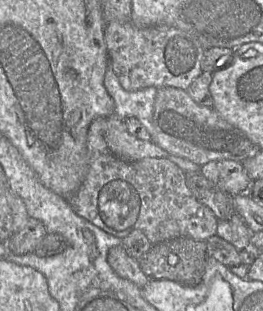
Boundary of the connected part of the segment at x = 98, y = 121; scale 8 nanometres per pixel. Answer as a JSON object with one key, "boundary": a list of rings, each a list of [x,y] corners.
{"boundary":[[[96,118],[87,134],[88,170],[77,192],[67,199],[74,212],[120,239],[133,230],[142,231],[152,245],[167,240],[189,237],[206,241],[216,235],[218,219],[213,212],[200,203],[186,185],[185,173],[167,158],[144,158],[128,162],[116,157],[105,141],[106,118]]]}

